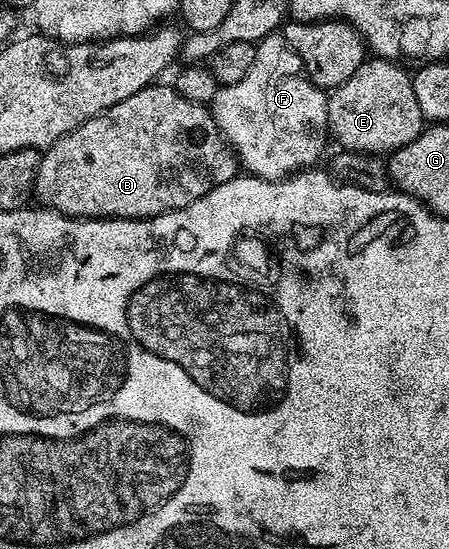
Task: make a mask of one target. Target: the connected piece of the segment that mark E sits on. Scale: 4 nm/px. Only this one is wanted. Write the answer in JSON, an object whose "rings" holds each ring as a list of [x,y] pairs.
{"rings":[[[366,60],[346,80],[346,84],[336,87],[331,91],[328,99],[328,125],[333,139],[336,138],[345,150],[351,150],[358,154],[387,155],[393,150],[410,144],[420,135],[420,131],[426,125],[426,119],[422,108],[418,108],[418,99],[414,97],[414,84],[412,74],[404,71],[399,61],[396,60]]]}

